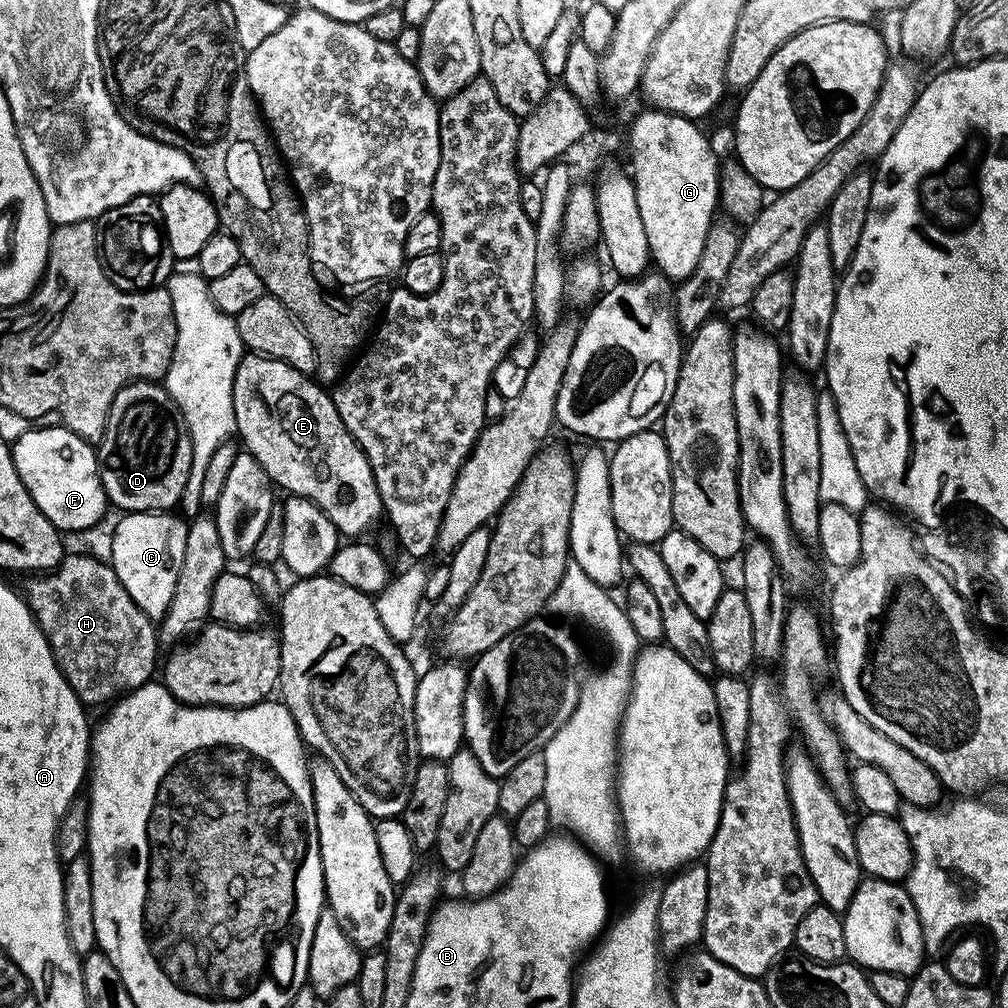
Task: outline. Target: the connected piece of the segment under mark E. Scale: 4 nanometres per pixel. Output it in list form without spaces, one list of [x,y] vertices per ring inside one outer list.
[[[246,354],[240,360],[236,373],[234,374],[234,414],[236,415],[236,432],[238,436],[244,439],[243,447],[253,456],[262,466],[262,470],[266,470],[269,480],[277,489],[285,488],[285,493],[301,496],[310,502],[314,502],[326,514],[326,518],[330,518],[330,522],[334,522],[336,531],[344,538],[360,538],[364,531],[375,522],[381,519],[382,505],[380,503],[380,495],[378,494],[378,486],[374,482],[374,474],[370,462],[366,458],[366,454],[358,446],[358,442],[346,430],[346,426],[342,422],[342,418],[338,414],[335,402],[332,401],[331,395],[311,375],[294,370],[294,366],[286,366],[286,362],[275,360],[269,356],[257,356],[255,354]]]

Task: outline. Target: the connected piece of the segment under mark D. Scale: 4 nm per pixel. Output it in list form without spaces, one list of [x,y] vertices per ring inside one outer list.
[[[133,380],[129,382],[114,398],[110,406],[110,414],[106,422],[104,439],[98,445],[98,467],[100,470],[100,484],[104,488],[104,495],[109,501],[112,500],[121,509],[121,513],[129,512],[167,512],[175,509],[182,498],[182,490],[186,490],[186,478],[190,478],[190,466],[192,465],[192,439],[188,433],[188,427],[184,425],[184,415],[180,413],[180,408],[172,401],[172,396],[163,383],[154,380]]]

